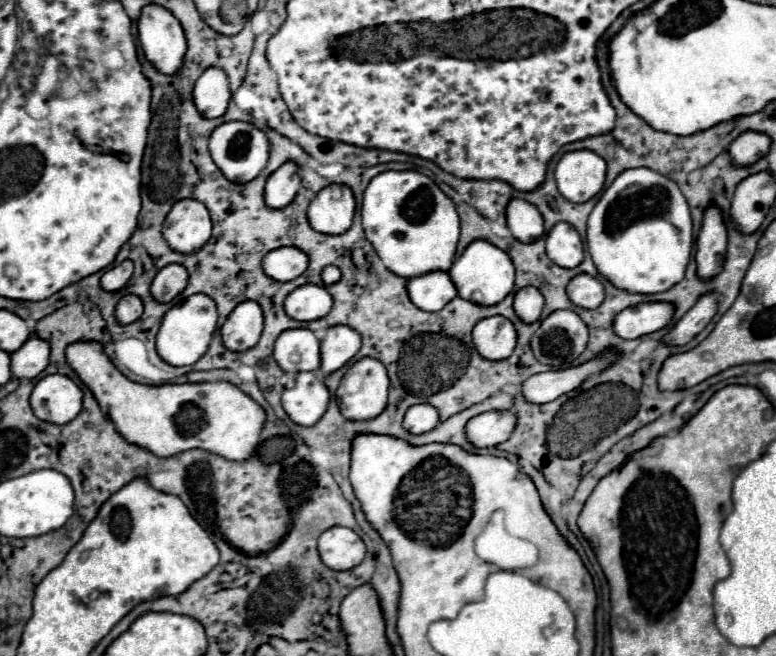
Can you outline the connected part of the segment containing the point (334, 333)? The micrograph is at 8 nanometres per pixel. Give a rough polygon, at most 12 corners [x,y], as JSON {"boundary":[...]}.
{"boundary":[[333,326],[321,342],[321,374],[329,376],[361,348],[349,326]]}

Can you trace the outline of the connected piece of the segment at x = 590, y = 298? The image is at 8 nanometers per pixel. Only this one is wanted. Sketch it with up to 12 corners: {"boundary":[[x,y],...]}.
{"boundary":[[579,274],[567,284],[575,306],[593,310],[605,290],[597,278]]}

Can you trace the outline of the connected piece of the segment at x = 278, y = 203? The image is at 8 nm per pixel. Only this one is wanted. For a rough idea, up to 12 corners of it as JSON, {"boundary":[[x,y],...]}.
{"boundary":[[293,162],[277,168],[265,184],[267,208],[289,206],[301,188]]}

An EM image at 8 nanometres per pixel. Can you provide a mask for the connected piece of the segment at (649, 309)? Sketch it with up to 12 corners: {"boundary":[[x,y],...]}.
{"boundary":[[645,302],[613,320],[619,338],[635,340],[665,328],[671,306]]}

